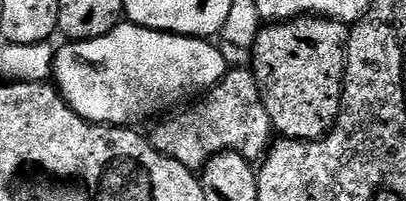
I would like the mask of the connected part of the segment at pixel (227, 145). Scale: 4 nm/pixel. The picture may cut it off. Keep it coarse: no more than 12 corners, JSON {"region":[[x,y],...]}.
{"region":[[227,69],[148,138],[201,168],[226,150],[258,160],[270,117],[253,69]]}

